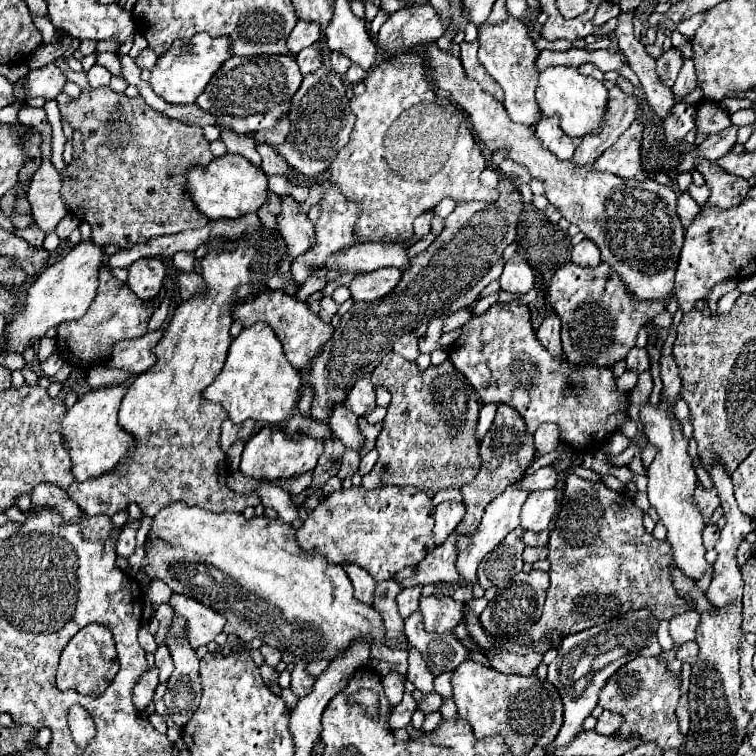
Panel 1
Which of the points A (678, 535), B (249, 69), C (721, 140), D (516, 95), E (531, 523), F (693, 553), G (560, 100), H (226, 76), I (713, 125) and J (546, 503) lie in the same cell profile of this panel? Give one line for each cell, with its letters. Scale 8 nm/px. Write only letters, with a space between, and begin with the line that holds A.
A F
B H
C
D
E J
G
I

